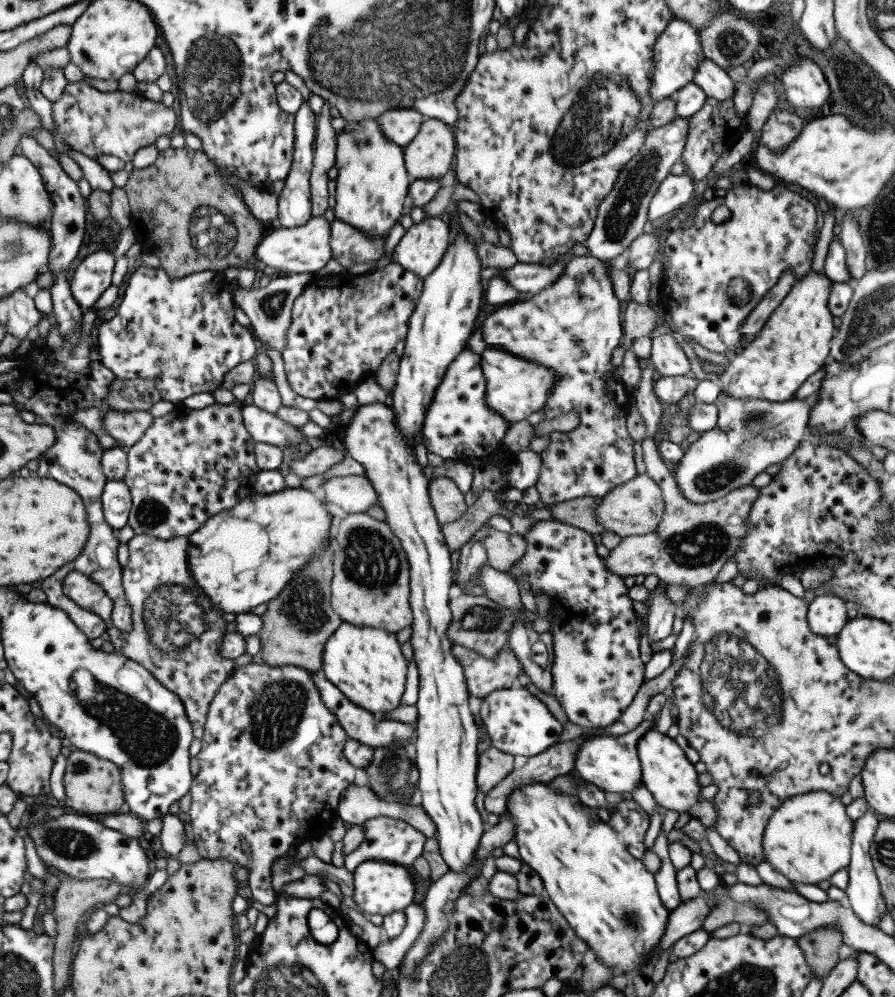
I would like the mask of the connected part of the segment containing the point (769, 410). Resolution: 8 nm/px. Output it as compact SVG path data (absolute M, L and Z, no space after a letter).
M720 390L714 402L718 407L716 426L689 440L685 456L673 466L684 499L692 505L719 500L731 491L752 485L753 478L766 472L770 465L780 465L807 439L810 410L818 400L820 395L816 393L810 399L768 402L758 398L732 398Z

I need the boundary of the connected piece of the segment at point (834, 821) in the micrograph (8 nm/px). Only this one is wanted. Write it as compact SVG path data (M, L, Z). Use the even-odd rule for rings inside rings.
M818 790L787 798L774 809L764 829L762 846L768 864L772 864L774 870L786 876L788 880L817 885L822 880L829 880L836 871L846 870L850 862L853 834L854 820L846 813L846 806L842 804L840 797Z

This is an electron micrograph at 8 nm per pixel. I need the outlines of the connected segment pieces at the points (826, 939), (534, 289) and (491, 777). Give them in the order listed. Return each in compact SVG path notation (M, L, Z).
M818 928L797 939L814 979L824 980L839 962L839 949L843 945L839 932L832 928Z
M571 256L555 260L550 266L524 264L518 261L510 268L499 270L499 273L502 274L504 282L508 282L514 290L535 295L541 290L547 289L561 276L564 267L568 265L568 259L571 259Z
M495 746L488 747L478 756L477 790L489 793L490 789L513 771L513 762L513 754L498 750Z

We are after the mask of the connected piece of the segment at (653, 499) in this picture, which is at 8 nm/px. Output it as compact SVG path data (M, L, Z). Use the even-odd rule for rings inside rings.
M637 474L632 481L610 490L595 509L596 521L603 527L603 531L613 532L624 539L654 533L664 515L665 503L658 484L646 474Z

